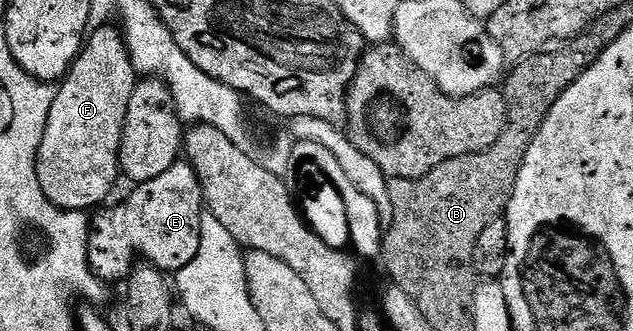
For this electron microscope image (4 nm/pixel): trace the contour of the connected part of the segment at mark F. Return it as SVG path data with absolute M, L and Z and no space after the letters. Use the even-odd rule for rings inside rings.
M98 26L89 33L82 51L70 65L69 72L57 85L58 93L52 102L50 121L38 151L38 177L44 194L58 208L66 212L86 212L105 205L111 199L110 191L120 180L120 142L126 125L128 102L132 102L134 85L140 79L130 61L123 33L114 26Z

